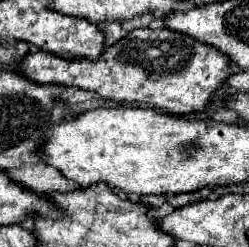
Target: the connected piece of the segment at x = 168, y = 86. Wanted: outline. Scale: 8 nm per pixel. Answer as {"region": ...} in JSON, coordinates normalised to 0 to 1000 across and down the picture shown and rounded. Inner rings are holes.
{"region":[[[562,113],[450,186],[426,186],[402,243],[257,243],[185,211],[104,219],[64,251],[64,291],[145,340],[305,348],[386,372],[418,405],[538,413],[667,462],[811,453],[851,381],[932,300],[916,235],[867,194],[691,121]]]}

